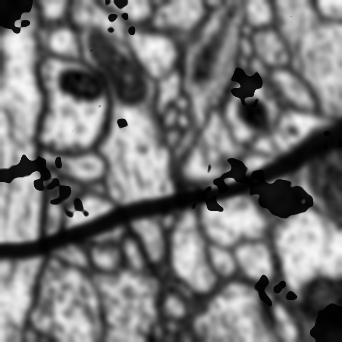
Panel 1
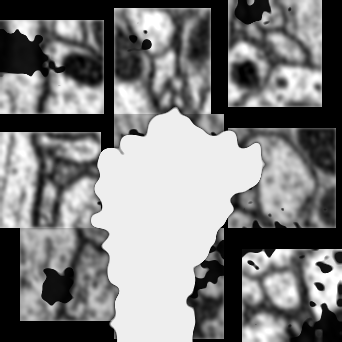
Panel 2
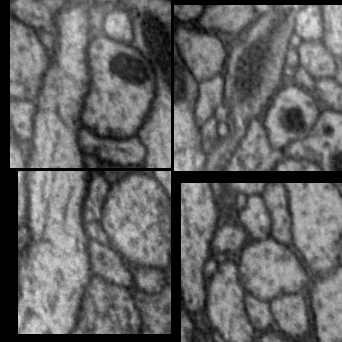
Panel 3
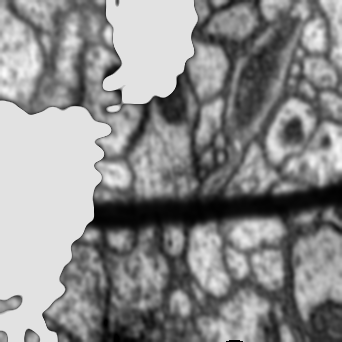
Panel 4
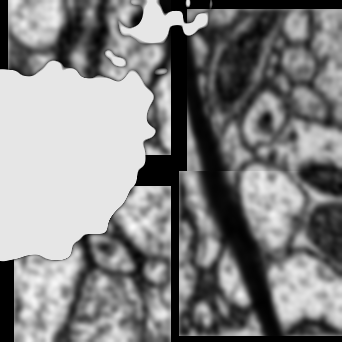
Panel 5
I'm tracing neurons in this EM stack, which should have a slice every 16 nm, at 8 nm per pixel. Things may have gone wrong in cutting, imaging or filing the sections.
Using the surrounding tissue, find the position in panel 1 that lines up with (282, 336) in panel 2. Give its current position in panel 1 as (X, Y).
(257, 307)

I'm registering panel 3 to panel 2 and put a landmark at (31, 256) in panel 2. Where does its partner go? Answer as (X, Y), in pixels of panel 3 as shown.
(41, 286)

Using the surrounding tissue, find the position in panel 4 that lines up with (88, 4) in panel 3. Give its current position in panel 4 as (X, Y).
(88, 8)

